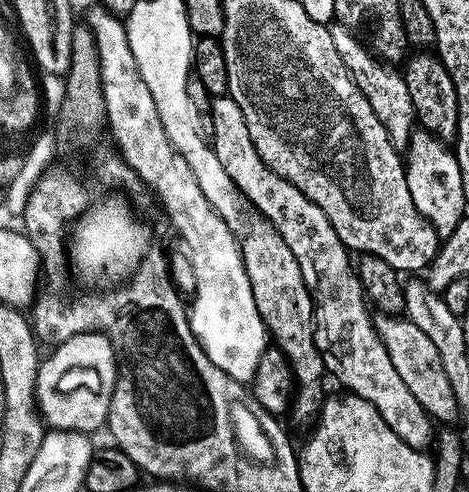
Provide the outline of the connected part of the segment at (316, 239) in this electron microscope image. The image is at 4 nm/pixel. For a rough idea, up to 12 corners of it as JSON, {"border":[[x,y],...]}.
{"border":[[231,96],[211,104],[225,174],[293,250],[324,369],[409,446],[433,421],[375,329],[321,206],[257,154]]}

